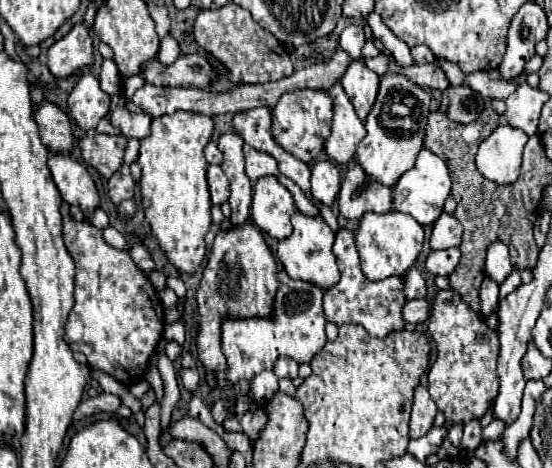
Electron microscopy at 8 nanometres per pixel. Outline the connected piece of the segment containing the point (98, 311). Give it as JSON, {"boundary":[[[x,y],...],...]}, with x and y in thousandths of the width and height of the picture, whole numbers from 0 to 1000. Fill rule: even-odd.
{"boundary":[[[114,434],[114,511],[118,528],[125,532],[139,588],[136,588],[136,656],[125,669],[125,682],[118,690],[118,729],[132,750],[147,750],[158,759],[158,771],[165,784],[183,788],[208,806],[226,827],[245,823],[266,793],[266,767],[277,759],[284,733],[292,729],[295,699],[299,699],[299,660],[295,647],[277,618],[266,588],[241,562],[237,545],[230,536],[216,536],[190,519],[183,489],[168,485],[158,472],[136,476],[125,464],[125,438]]]}

